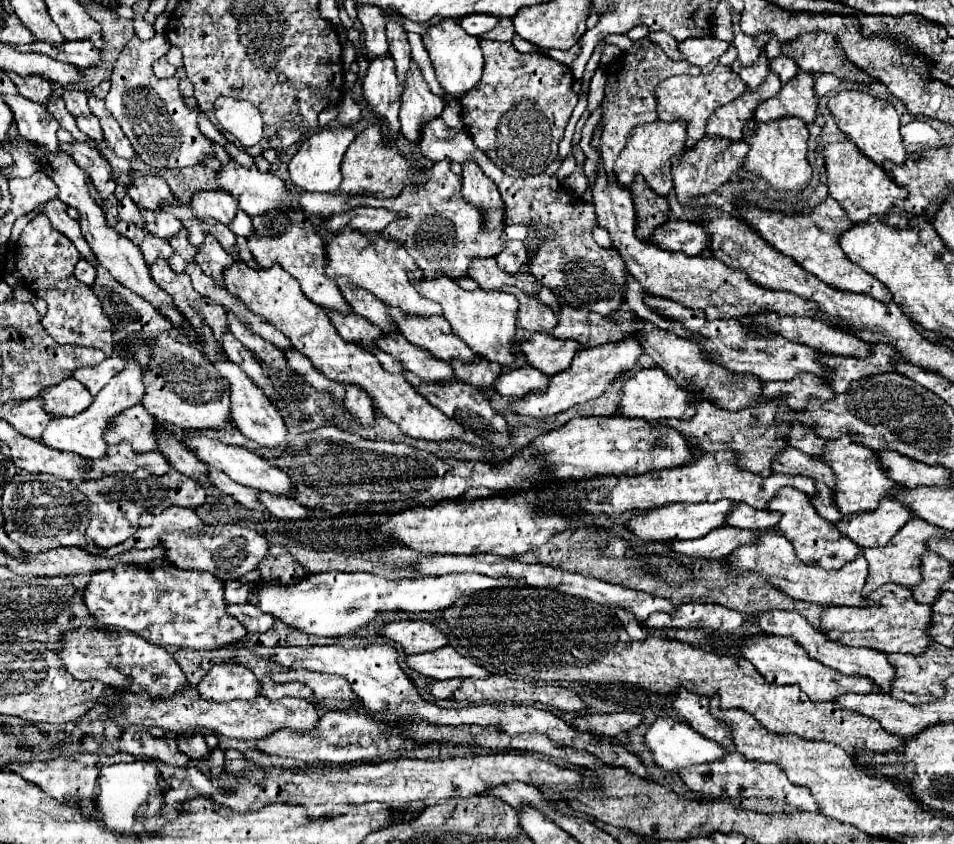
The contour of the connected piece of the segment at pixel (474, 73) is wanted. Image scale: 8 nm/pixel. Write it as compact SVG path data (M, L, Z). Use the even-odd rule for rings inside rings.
M445 19L439 25L433 25L423 35L425 47L429 51L429 57L435 65L435 75L441 87L455 99L461 99L467 91L471 91L483 75L483 53L479 49L479 39L467 35L459 23L453 19Z

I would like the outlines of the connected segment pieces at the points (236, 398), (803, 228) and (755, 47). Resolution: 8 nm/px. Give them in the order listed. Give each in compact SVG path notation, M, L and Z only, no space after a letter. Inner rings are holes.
M203 325L203 339L205 339L205 347L203 347L205 357L217 365L219 373L223 377L227 377L227 381L231 385L231 417L235 419L237 429L245 437L249 437L251 441L259 443L261 447L267 447L267 449L279 447L285 441L285 437L287 437L287 425L283 423L283 417L279 415L279 411L269 403L269 399L263 395L263 391L243 373L243 369L239 369L235 363L231 363L225 357L223 349L215 347L213 337L211 337L211 329L207 325Z
M827 197L809 215L791 215L791 217L747 207L747 205L743 205L743 201L735 201L735 205L739 207L741 217L749 225L753 225L753 229L769 245L773 245L783 255L791 257L795 263L799 263L811 275L819 277L823 283L827 283L835 289L841 289L841 291L849 291L849 293L865 293L865 295L875 297L877 301L889 301L889 299L893 301L891 291L881 281L877 281L873 275L865 273L861 267L855 267L851 263L851 259L843 253L843 249L839 245L839 237L843 235L843 231L849 231L853 227L853 223L849 221L847 213L843 213L843 207L833 197Z
M733 13L733 31L735 31L733 45L735 45L735 49L739 51L739 63L743 63L743 65L747 67L747 65L753 65L753 63L757 61L759 53L761 53L761 51L765 49L765 45L767 45L769 35L759 35L757 39L747 37L747 35L739 29L739 23L737 23L735 17L739 17L739 13Z

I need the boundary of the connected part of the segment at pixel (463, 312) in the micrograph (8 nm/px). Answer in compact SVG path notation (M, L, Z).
M437 275L435 279L415 279L413 281L419 293L431 301L437 301L443 307L443 317L449 321L453 333L463 339L475 353L485 357L487 361L495 361L499 365L513 365L517 359L515 349L515 333L517 333L517 297L505 291L465 291L447 275Z

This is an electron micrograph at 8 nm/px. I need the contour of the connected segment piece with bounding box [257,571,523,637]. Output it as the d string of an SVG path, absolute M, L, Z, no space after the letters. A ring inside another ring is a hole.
M327 571L327 573L313 573L301 583L279 589L267 583L259 583L259 597L257 607L263 613L269 613L287 625L311 633L311 635L323 635L323 637L335 637L335 635L349 635L357 627L373 621L375 613L379 611L443 611L451 607L457 599L469 597L479 591L489 591L495 587L523 587L517 579L491 579L479 573L449 573L449 575L423 575L417 579L399 579L389 581L383 577L375 577L369 573L339 573L339 571Z

